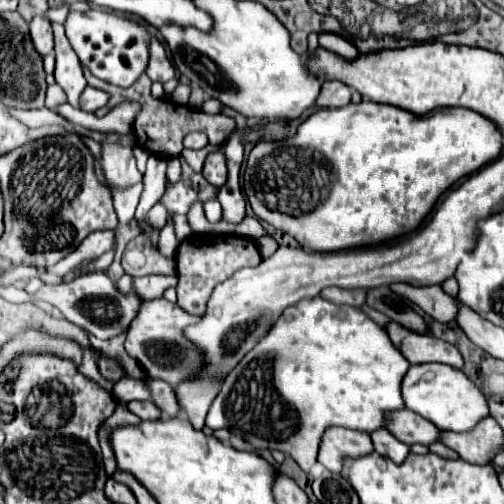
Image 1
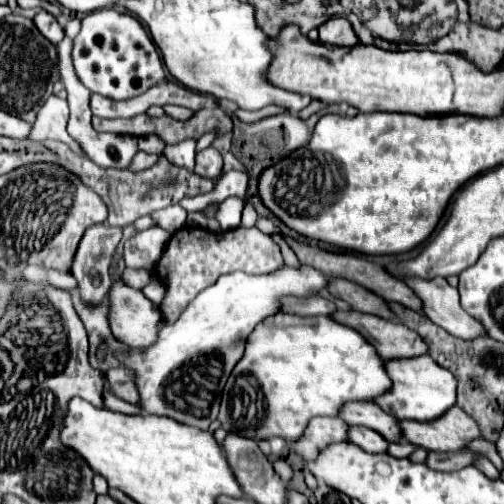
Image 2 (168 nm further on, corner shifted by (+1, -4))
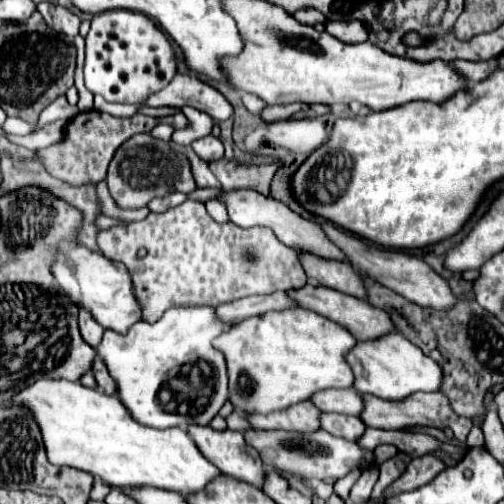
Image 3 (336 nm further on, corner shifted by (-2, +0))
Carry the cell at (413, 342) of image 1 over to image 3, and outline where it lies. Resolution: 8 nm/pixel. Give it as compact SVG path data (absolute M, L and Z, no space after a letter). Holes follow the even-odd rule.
M304 285L300 287L298 291L288 291L288 297L292 301L296 301L298 307L304 307L304 309L312 309L316 311L318 315L324 315L336 323L340 323L342 327L346 327L356 339L360 341L366 341L366 339L376 339L376 337L382 337L390 331L394 331L394 325L388 317L386 311L378 309L378 307L372 307L368 301L364 299L358 299L358 297L352 297L352 295L346 295L346 293L340 293L340 291L334 291L330 287L314 287L314 285Z

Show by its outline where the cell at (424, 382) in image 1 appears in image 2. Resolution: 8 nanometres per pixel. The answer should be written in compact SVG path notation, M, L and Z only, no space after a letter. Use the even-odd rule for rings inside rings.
M429 355L415 357L415 359L393 359L385 361L387 373L393 381L393 389L379 399L377 405L383 407L389 415L397 419L413 419L413 421L435 421L447 413L447 409L455 407L457 403L457 379L445 367L439 367Z

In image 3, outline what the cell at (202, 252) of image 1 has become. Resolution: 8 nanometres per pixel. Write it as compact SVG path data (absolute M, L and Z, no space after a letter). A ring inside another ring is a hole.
M192 199L160 215L148 213L142 221L102 229L96 243L104 257L126 265L134 283L134 295L138 295L142 307L142 321L156 321L170 307L216 307L248 295L300 289L308 281L296 251L280 243L274 231L268 227L242 229L234 223L218 223L202 203ZM140 247L148 249L144 259L136 257Z

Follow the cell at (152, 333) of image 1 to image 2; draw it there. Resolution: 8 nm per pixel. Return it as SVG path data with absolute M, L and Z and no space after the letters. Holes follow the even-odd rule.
M121 281L111 287L109 297L109 325L113 337L135 349L151 347L163 325L163 313L159 307L139 289L131 289Z

